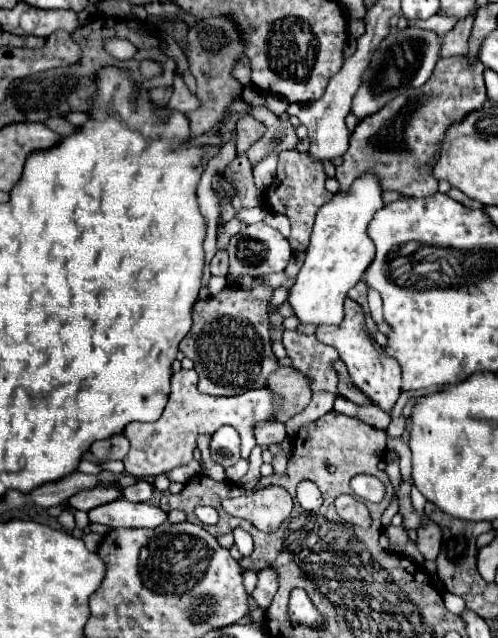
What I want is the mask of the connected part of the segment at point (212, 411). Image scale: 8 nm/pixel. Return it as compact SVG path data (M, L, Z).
M177 371L171 375L171 393L163 415L155 423L129 423L125 427L125 437L131 441L131 449L125 463L125 473L137 479L153 479L165 471L187 465L193 459L193 449L197 447L197 435L213 433L223 425L231 425L241 435L241 458L248 459L255 447L255 437L251 433L253 425L271 419L271 409L275 397L267 389L251 389L235 397L211 397L197 391L195 371Z

